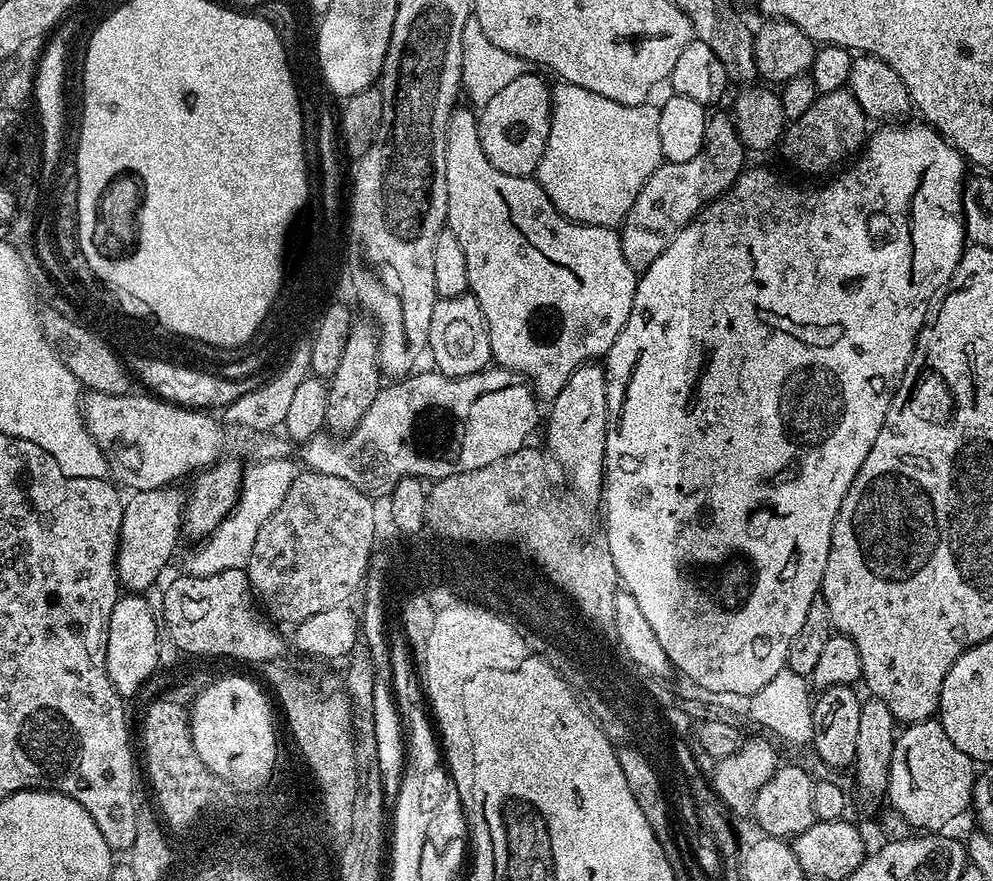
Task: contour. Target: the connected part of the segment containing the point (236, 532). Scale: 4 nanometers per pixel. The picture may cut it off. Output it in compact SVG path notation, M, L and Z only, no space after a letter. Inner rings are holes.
M285 458L283 460L261 460L259 462L253 463L253 468L250 467L245 471L244 474L244 486L240 493L240 503L237 504L236 508L232 511L232 513L221 522L218 527L212 532L212 535L207 537L206 542L201 543L204 544L200 549L197 550L196 553L193 554L192 557L189 558L188 561L185 562L183 571L190 576L209 576L210 574L218 574L222 570L234 570L235 568L247 569L248 567L248 559L251 556L251 550L254 548L255 539L258 538L258 530L262 530L262 526L266 522L266 518L270 518L270 514L274 514L274 510L278 510L278 506L282 506L282 498L286 498L286 490L290 490L290 486L294 482L294 478L298 474L298 468L295 468L294 465L291 464L291 459Z

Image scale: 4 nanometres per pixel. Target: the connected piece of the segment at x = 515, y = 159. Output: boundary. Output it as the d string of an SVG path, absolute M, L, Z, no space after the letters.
M529 74L522 78L514 78L503 90L498 90L494 98L483 101L478 112L478 138L482 142L482 150L486 150L486 158L502 174L511 176L532 176L535 173L538 162L546 150L546 138L550 138L550 126L552 125L552 94L549 85L544 85L544 80L535 74Z

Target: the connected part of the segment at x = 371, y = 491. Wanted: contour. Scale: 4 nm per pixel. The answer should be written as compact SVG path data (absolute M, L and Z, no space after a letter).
M489 366L483 368L478 374L470 374L469 376L444 376L435 370L420 371L413 371L405 377L389 383L392 384L389 388L388 385L381 387L380 393L374 398L373 404L370 405L370 410L366 410L366 414L362 414L358 426L352 432L341 435L339 438L332 434L317 434L303 441L301 448L304 449L300 452L301 458L304 459L303 467L314 472L330 474L334 478L342 478L346 482L350 482L350 486L354 486L359 492L370 498L377 498L376 496L388 498L391 496L396 483L404 476L415 476L424 482L435 482L450 474L462 474L466 470L478 470L478 466L490 466L490 462L498 462L498 458L506 458L529 443L528 435L535 430L536 419L539 416L541 419L542 408L540 412L539 406L541 407L541 405L538 403L536 393L533 392L531 384L519 372L512 372L508 368L499 366Z

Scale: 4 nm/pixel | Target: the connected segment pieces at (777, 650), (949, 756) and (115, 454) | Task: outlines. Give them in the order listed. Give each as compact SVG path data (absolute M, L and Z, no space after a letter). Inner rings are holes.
M888 122L877 127L880 129L877 132L875 129L869 135L859 155L843 171L836 174L841 174L841 176L833 175L831 177L833 180L825 188L791 188L786 181L779 180L768 168L749 167L741 172L740 177L732 183L732 187L727 192L704 205L700 213L676 233L676 237L666 246L666 250L662 250L662 254L658 254L658 258L654 258L654 262L650 262L648 269L639 273L636 281L636 293L634 294L634 306L630 306L630 318L626 318L626 326L622 326L622 334L618 334L618 338L614 338L614 346L610 346L607 357L603 361L602 367L606 378L606 402L608 403L608 433L606 434L606 450L604 451L604 486L602 489L604 524L602 520L602 528L609 538L610 554L613 555L614 566L617 567L619 583L627 592L634 594L638 607L642 609L642 615L650 621L650 627L653 628L654 634L658 637L662 650L666 650L673 669L677 673L681 672L686 679L693 680L697 689L752 695L758 690L762 690L762 686L766 686L766 682L770 682L770 678L774 678L774 674L778 674L786 667L790 642L794 642L794 634L798 634L798 630L802 627L806 613L810 610L810 602L814 602L814 598L821 595L820 584L824 581L826 558L830 554L830 542L838 510L858 474L862 462L866 462L866 454L870 454L870 446L874 446L874 438L878 438L878 430L882 430L886 410L894 398L896 387L900 385L900 379L904 377L904 371L910 362L916 339L922 330L924 321L928 319L934 301L947 289L948 283L952 281L952 275L956 273L956 267L960 264L966 247L963 201L966 183L966 175L964 176L965 158L935 128L931 128L923 122L904 123L908 122Z
M939 719L923 720L917 724L907 725L897 735L894 754L888 767L888 790L886 800L893 804L894 812L901 817L905 825L913 824L916 830L944 830L947 824L952 824L965 811L969 811L972 803L972 787L976 781L977 769L974 761L954 742L950 742L946 730L940 725Z
M88 392L82 400L86 430L103 450L111 479L117 485L132 492L167 488L183 472L202 470L227 453L224 451L228 448L229 429L212 417L215 415L195 408L179 408L151 394L132 395Z

